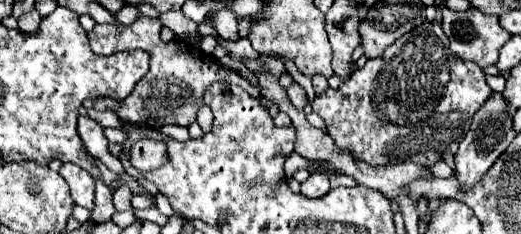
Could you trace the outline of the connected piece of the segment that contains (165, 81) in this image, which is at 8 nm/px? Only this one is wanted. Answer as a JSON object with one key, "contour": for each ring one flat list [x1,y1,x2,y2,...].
{"contour":[[137,16,131,26,113,26,113,24,97,24,89,32,91,50,97,56,111,56,113,50,143,50,149,54,149,72,133,92,119,102,119,108,113,112,123,122,141,122,149,126,189,126,195,122,197,110,203,106,203,92,209,86,207,78,207,54,185,42,163,42,160,38,162,29,159,18]]}

